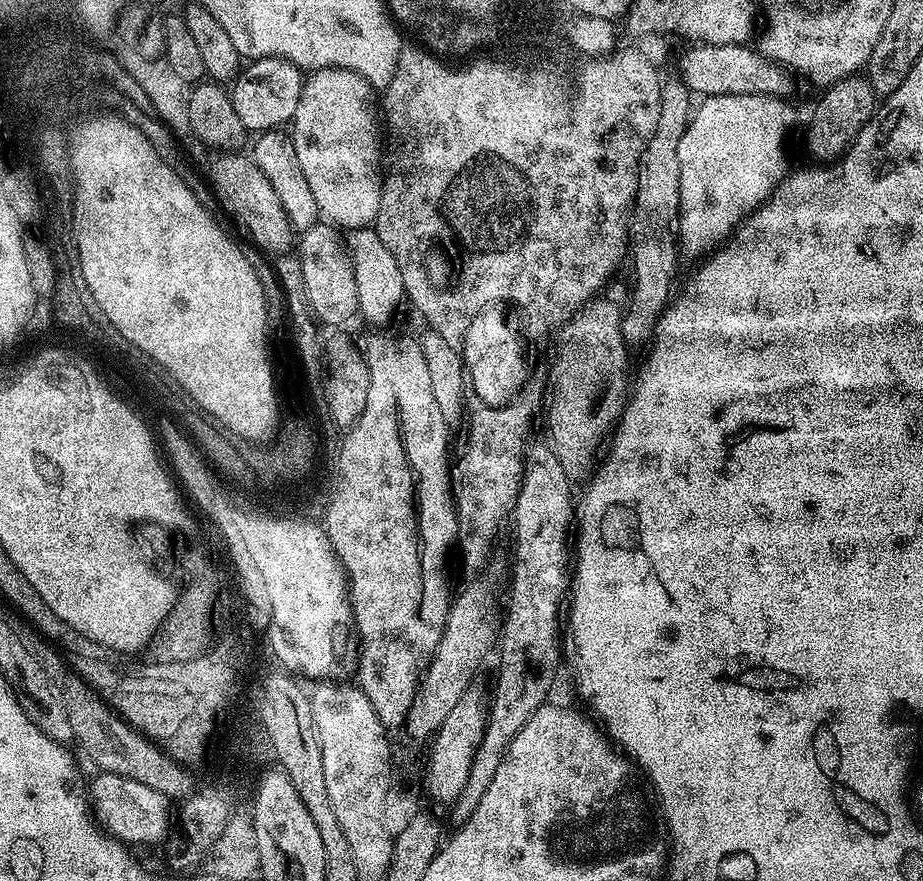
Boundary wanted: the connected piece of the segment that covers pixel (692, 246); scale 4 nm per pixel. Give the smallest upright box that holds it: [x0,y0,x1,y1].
[676,94,796,257]

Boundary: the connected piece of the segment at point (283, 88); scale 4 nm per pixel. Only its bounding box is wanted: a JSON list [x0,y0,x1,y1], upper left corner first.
[230,56,304,134]

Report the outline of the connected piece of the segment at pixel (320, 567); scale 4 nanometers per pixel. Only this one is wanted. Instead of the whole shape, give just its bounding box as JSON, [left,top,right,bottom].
[262,521,360,682]

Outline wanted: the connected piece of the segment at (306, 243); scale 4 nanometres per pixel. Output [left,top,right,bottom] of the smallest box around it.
[298,222,359,326]

